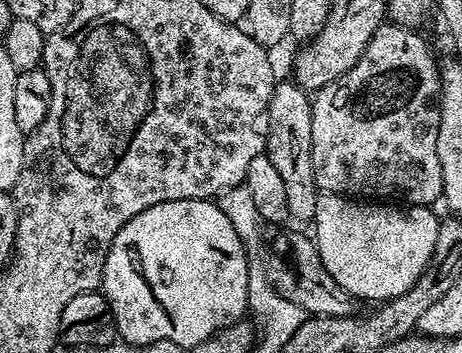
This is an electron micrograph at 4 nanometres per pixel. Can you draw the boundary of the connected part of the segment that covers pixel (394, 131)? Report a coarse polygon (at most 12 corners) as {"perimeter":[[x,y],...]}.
{"perimeter":[[384,24],[314,91],[324,194],[431,206],[440,63]]}

